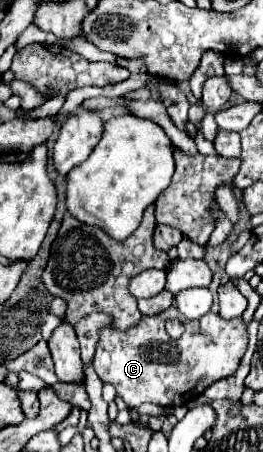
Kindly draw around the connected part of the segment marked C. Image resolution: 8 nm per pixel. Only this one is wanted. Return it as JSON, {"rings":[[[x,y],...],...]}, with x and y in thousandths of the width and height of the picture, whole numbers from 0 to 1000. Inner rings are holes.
{"rings":[[[650,675],[605,697],[536,701],[536,710],[483,732],[452,732],[422,719],[392,723],[361,763],[354,816],[392,847],[422,847],[437,856],[437,874],[498,905],[544,892],[681,900],[757,878],[817,843],[886,830],[939,777],[939,754],[939,719],[916,701],[848,706],[795,688],[764,706],[719,710],[688,701],[673,679]],[[650,701],[688,706],[703,719],[703,737],[681,750],[650,750],[627,732],[627,710]]]}

